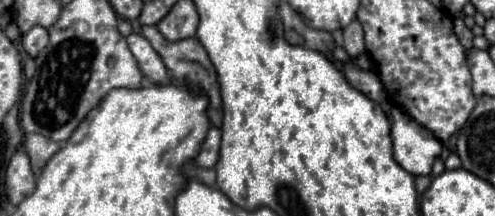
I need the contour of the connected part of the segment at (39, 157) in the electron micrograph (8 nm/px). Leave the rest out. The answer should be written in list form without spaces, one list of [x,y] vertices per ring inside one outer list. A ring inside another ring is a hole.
[[[27,133],[25,135],[25,153],[31,159],[31,169],[35,173],[35,177],[41,175],[45,163],[53,157],[53,153],[57,153],[59,145],[53,143],[51,139],[45,139],[43,135],[37,133]]]

